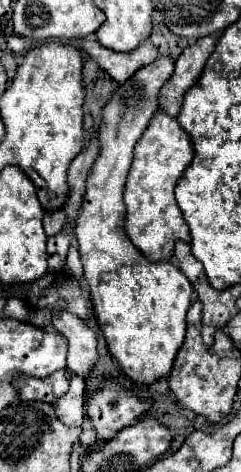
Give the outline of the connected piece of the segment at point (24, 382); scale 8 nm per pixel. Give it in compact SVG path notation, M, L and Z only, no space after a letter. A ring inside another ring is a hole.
M66 371L52 373L50 377L36 379L36 377L18 377L18 393L24 401L46 401L54 403L58 397L68 393L68 379Z

